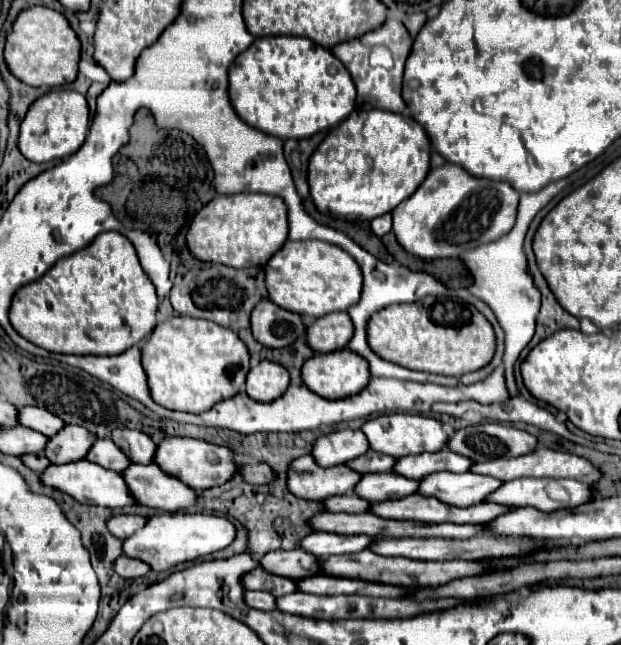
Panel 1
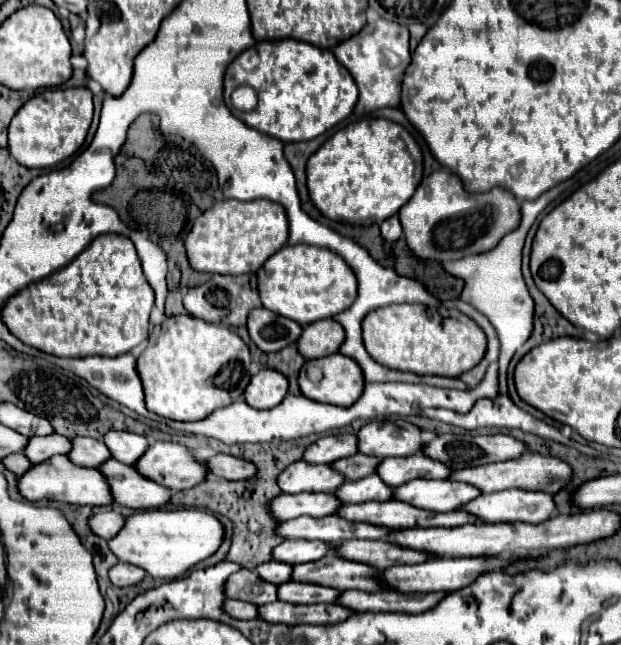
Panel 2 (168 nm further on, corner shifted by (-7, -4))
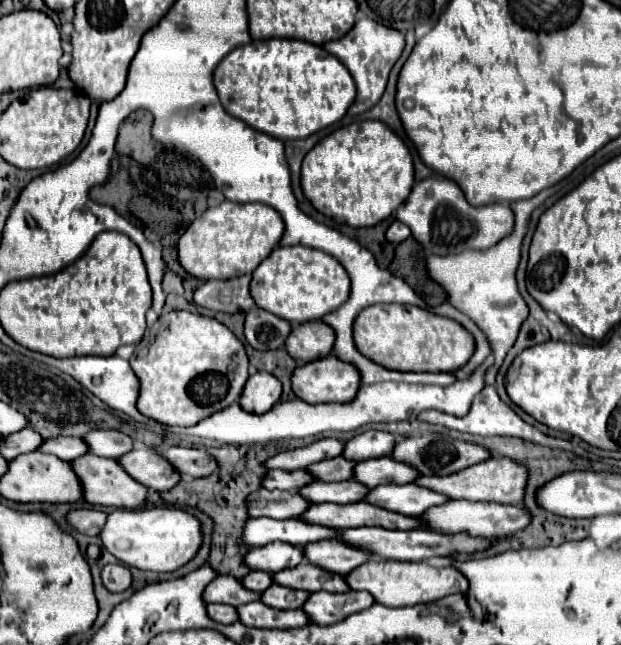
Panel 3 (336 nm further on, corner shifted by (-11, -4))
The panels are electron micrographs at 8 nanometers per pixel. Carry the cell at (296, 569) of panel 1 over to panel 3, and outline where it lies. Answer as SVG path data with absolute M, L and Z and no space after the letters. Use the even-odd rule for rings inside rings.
M251 571L243 579L243 585L253 591L265 591L271 583L273 583L273 573L265 573L265 571Z

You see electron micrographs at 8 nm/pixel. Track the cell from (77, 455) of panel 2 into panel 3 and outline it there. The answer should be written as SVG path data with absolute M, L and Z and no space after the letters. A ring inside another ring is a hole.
M55 437L45 439L41 451L57 455L63 461L75 461L77 457L89 453L89 445L85 443L83 437Z

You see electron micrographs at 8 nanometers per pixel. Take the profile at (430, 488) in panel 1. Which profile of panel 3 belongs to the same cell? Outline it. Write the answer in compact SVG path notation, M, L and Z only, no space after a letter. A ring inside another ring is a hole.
M415 483L409 485L379 485L375 489L371 489L371 493L365 497L367 501L371 501L373 505L381 505L383 509L395 509L395 513L403 513L403 515L423 515L429 507L435 505L443 505L449 499L443 497L441 493L435 493L431 489L419 487Z

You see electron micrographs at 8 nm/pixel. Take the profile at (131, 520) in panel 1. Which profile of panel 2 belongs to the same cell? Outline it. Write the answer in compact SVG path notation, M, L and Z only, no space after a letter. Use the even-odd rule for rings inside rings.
M101 511L89 517L89 527L95 535L109 539L113 537L121 527L123 527L123 515L115 513L115 511Z

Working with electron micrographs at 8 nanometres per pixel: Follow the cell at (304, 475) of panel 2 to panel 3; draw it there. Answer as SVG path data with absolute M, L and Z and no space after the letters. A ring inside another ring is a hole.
M271 469L263 481L265 489L279 489L279 491L299 491L301 487L313 483L315 477L307 469Z

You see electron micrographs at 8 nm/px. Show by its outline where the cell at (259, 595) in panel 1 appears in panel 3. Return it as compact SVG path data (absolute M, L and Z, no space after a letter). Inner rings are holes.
M207 605L207 613L217 623L233 623L237 621L237 609L229 605Z

